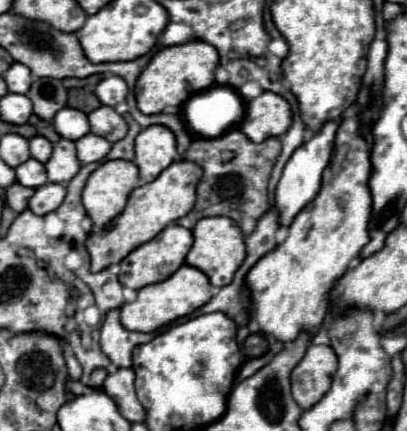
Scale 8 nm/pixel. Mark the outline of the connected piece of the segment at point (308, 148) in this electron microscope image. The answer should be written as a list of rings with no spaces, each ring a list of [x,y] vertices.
[[[338,121],[324,123],[322,131],[316,133],[302,147],[298,147],[294,151],[294,155],[290,157],[290,161],[286,163],[286,167],[282,171],[282,177],[280,177],[280,181],[276,185],[276,191],[274,191],[274,205],[276,205],[276,211],[278,211],[278,223],[282,227],[290,225],[292,219],[302,211],[302,207],[306,207],[306,203],[310,203],[310,199],[314,199],[314,195],[318,195],[320,185],[322,185],[322,171],[330,163],[330,155],[332,155],[332,149],[334,149],[334,137],[336,137],[338,125],[340,125]]]

